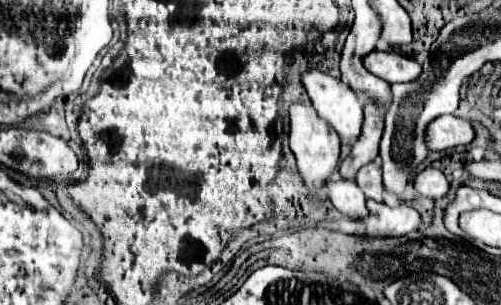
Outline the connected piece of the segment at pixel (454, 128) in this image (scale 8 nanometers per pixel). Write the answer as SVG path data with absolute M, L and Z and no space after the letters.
M452 114L436 118L426 128L428 150L448 150L448 148L470 144L472 140L474 140L472 124Z

